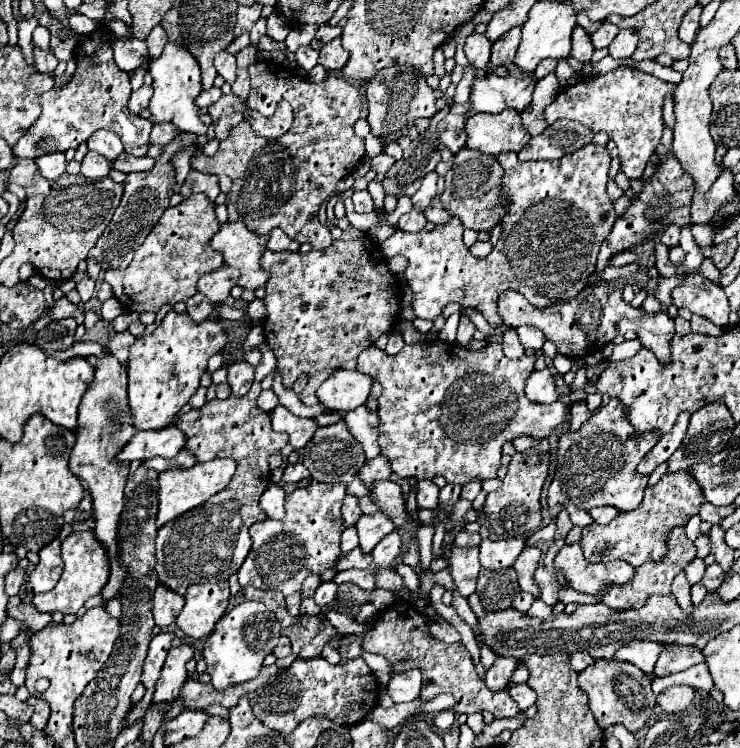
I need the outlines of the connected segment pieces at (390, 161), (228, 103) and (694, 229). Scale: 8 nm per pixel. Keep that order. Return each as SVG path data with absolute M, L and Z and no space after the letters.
M380 153L378 157L374 157L372 159L372 169L376 171L376 173L380 173L380 175L384 175L392 165L394 165L394 157L388 157L386 153Z
M232 93L222 95L214 105L208 107L208 113L212 117L212 125L214 125L218 139L224 139L228 135L228 131L244 119L242 109L244 109L244 103Z
M692 225L690 230L694 240L700 247L711 246L713 244L716 230L712 225Z

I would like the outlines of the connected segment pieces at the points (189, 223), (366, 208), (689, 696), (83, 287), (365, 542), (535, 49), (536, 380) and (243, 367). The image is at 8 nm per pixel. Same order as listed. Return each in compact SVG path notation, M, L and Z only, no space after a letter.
M204 193L192 195L164 211L146 241L138 247L128 269L108 269L104 279L112 285L116 299L126 311L158 313L162 305L188 301L196 293L198 279L224 265L224 257L210 247L212 235L216 235L218 229L220 223L214 215L214 203Z
M354 191L352 201L354 201L354 207L356 207L356 213L374 211L374 203L372 203L372 197L370 197L368 191Z
M678 685L670 687L662 693L658 693L658 705L666 713L682 713L694 703L694 689L690 685Z
M86 275L86 277L84 277L80 283L78 283L78 287L76 287L76 289L78 289L78 293L80 293L82 301L86 303L86 301L88 301L88 299L94 295L94 289L96 289L96 281L94 281L94 279L90 279L90 277Z
M374 513L374 515L362 515L360 521L356 523L356 531L360 537L362 553L372 553L380 537L394 531L394 525L384 513Z
M538 1L528 15L528 21L522 29L522 45L518 47L518 53L514 57L514 65L524 73L534 73L538 63L546 57L562 59L570 55L570 35L576 27L576 9L572 3L558 3L558 1Z
M542 369L542 371L534 371L528 379L526 379L526 397L534 403L554 403L558 399L556 395L556 385L554 385L554 377L550 373L550 369Z
M246 361L234 363L228 367L228 385L234 397L244 397L254 381L254 367Z

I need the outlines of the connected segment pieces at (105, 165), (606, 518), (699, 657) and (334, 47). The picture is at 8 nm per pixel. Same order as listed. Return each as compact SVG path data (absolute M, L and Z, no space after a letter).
M90 151L86 155L86 159L82 161L82 175L86 179L102 179L110 173L112 169L112 163L100 155L96 155L94 151Z
M596 507L596 509L592 509L592 511L590 511L592 519L594 519L596 523L600 523L600 525L610 523L618 513L620 513L620 511L618 511L618 509L614 509L614 507Z
M666 645L664 651L658 657L658 663L654 667L658 677L672 675L678 671L684 671L692 665L704 663L704 655L698 647L692 645Z
M340 37L332 39L320 49L320 65L326 71L340 71L348 63L348 51L342 47Z

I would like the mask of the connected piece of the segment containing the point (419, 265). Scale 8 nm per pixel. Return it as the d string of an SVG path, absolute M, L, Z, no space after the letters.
M586 145L580 151L572 155L564 155L556 161L520 161L516 153L500 153L498 161L504 167L504 191L510 199L508 215L502 221L502 237L496 243L494 251L486 259L474 259L463 243L462 222L453 217L448 223L436 225L432 231L396 231L392 237L388 237L380 249L384 255L404 255L408 259L406 279L410 289L414 291L414 313L420 319L434 321L446 303L460 303L462 307L472 307L480 311L486 321L496 327L500 321L500 315L496 311L496 299L508 291L534 291L534 297L530 295L530 301L534 301L536 307L550 307L558 301L574 299L588 283L588 275L594 273L596 267L596 253L598 245L606 239L606 233L612 231L612 225L616 223L616 211L606 195L606 177L610 167L610 153L602 145Z

